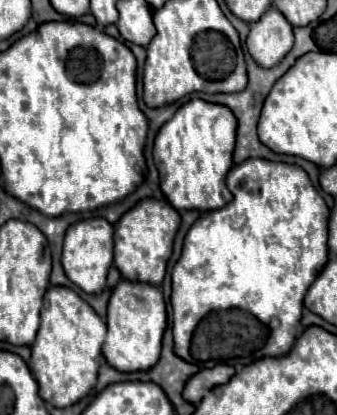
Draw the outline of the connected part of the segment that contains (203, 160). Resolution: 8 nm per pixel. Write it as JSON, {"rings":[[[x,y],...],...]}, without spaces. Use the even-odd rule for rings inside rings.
{"rings":[[[202,99],[182,105],[174,117],[162,125],[154,141],[154,163],[160,173],[160,189],[176,211],[214,211],[230,203],[226,173],[232,167],[236,145],[236,119],[228,107]]]}

